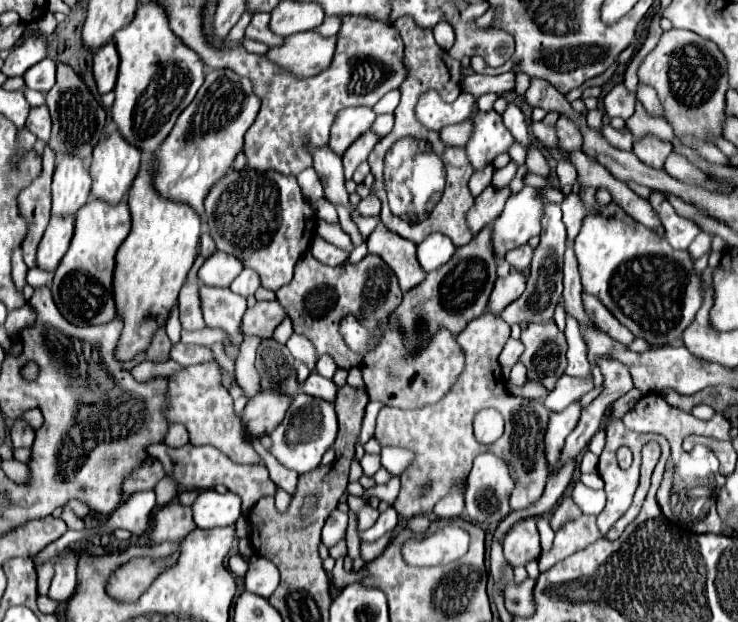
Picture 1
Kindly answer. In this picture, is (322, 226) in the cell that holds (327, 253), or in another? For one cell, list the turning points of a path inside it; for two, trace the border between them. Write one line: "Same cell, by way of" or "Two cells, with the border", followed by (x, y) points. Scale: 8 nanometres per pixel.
Two cells, with the border (316, 235), (321, 236), (321, 238), (324, 238), (327, 242), (330, 242), (331, 244), (338, 246), (340, 249), (343, 249), (344, 251), (350, 251)

